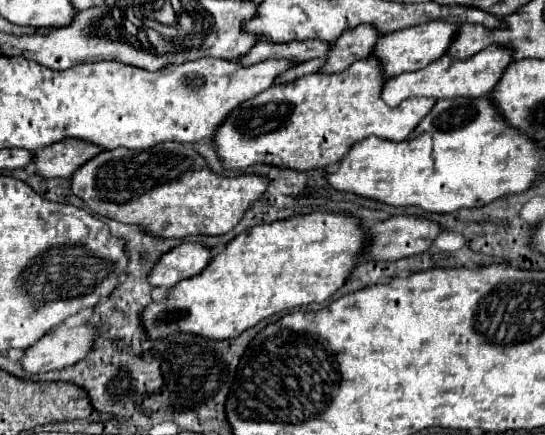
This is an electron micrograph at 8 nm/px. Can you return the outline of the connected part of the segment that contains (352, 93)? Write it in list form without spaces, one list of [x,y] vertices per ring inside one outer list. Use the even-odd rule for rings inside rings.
[[[372,55],[352,63],[346,71],[336,75],[314,73],[294,79],[290,83],[272,85],[260,95],[244,101],[226,117],[226,121],[214,135],[218,157],[222,159],[226,169],[244,169],[254,163],[272,163],[298,171],[308,171],[340,163],[344,151],[348,151],[352,143],[360,143],[360,139],[372,135],[388,141],[404,141],[416,129],[416,125],[428,115],[426,111],[436,105],[436,99],[406,99],[404,103],[392,109],[380,99],[380,91],[384,89],[386,81],[388,77],[384,77],[384,71],[380,71],[380,59],[374,59]]]

